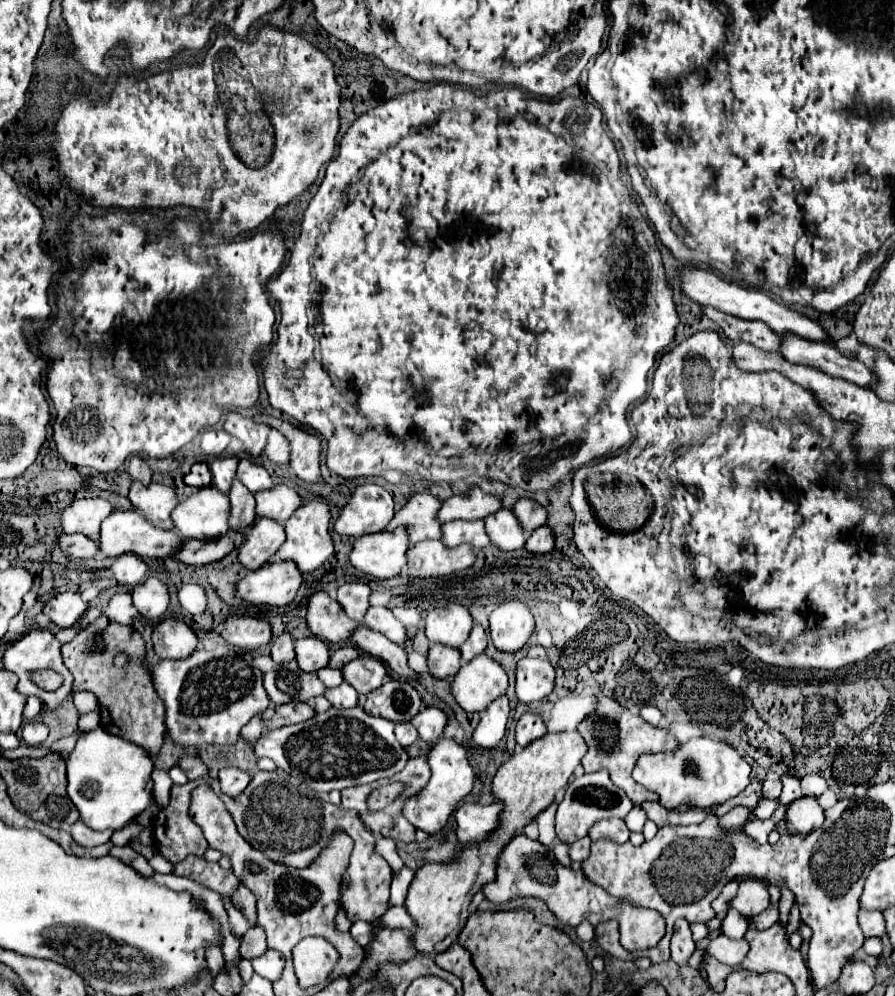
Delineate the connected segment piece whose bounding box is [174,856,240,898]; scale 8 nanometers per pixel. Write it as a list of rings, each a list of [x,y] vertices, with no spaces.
[[[188,856],[186,860],[174,864],[174,874],[176,876],[186,876],[222,896],[232,898],[232,894],[238,890],[240,880],[236,878],[234,870],[224,870],[220,864],[208,862],[198,856]]]

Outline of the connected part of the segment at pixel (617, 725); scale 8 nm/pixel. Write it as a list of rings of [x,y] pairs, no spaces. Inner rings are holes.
[[[598,696],[596,700],[598,702],[596,702],[596,708],[594,708],[592,716],[588,716],[578,726],[578,732],[588,746],[588,752],[582,758],[584,770],[586,772],[596,772],[600,768],[606,768],[610,772],[612,782],[618,788],[622,788],[636,806],[640,806],[646,800],[658,800],[658,794],[654,794],[654,792],[646,790],[644,786],[638,786],[638,782],[634,782],[632,768],[642,754],[652,754],[656,750],[672,750],[672,748],[678,746],[678,742],[670,734],[666,734],[664,730],[646,724],[640,716],[632,714],[628,708],[622,708],[612,698]]]

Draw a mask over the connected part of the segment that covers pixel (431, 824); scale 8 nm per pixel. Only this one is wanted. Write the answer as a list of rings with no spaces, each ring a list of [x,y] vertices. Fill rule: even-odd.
[[[442,736],[428,750],[428,766],[432,770],[430,780],[426,782],[426,786],[418,794],[410,796],[404,802],[402,814],[404,814],[404,818],[414,828],[424,830],[426,834],[434,836],[434,834],[438,834],[446,826],[446,822],[448,822],[448,818],[450,818],[456,802],[462,800],[472,790],[472,784],[474,784],[474,768],[468,762],[468,750],[462,744],[458,744],[454,738],[446,738],[446,736]]]

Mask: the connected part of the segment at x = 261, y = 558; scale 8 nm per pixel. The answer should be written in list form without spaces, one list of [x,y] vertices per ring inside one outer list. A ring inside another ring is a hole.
[[[258,518],[252,530],[246,534],[246,542],[238,550],[240,562],[248,570],[258,570],[278,552],[284,544],[286,530],[280,522],[272,518]]]

